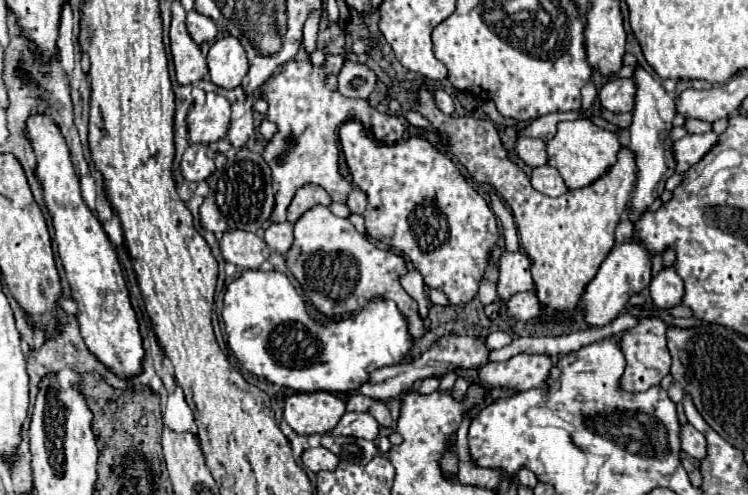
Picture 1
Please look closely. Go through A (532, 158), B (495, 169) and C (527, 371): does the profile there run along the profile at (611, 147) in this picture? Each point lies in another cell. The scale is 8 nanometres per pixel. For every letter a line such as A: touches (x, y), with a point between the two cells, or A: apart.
A: touches (546, 152)
B: touches (601, 175)
C: apart

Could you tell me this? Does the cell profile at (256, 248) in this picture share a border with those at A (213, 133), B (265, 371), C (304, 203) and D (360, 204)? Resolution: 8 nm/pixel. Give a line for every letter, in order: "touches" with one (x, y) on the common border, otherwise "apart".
A: apart
B: touches (249, 269)
C: apart
D: apart

